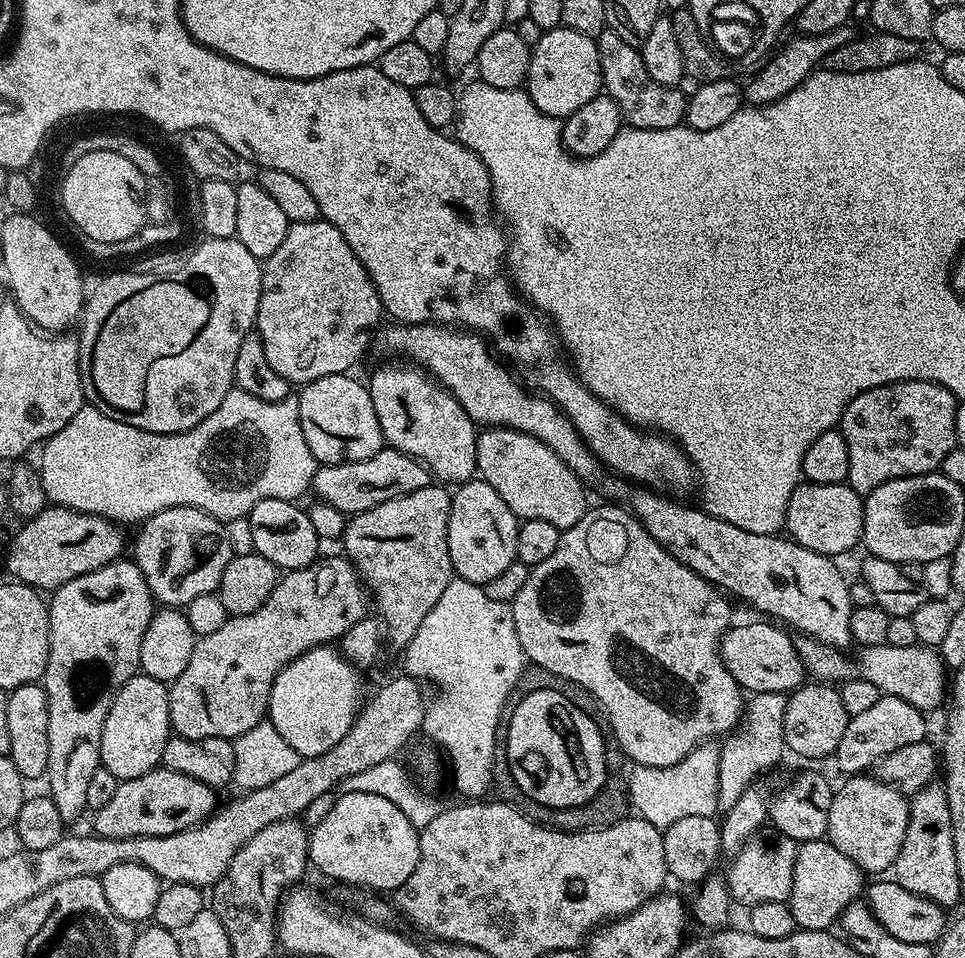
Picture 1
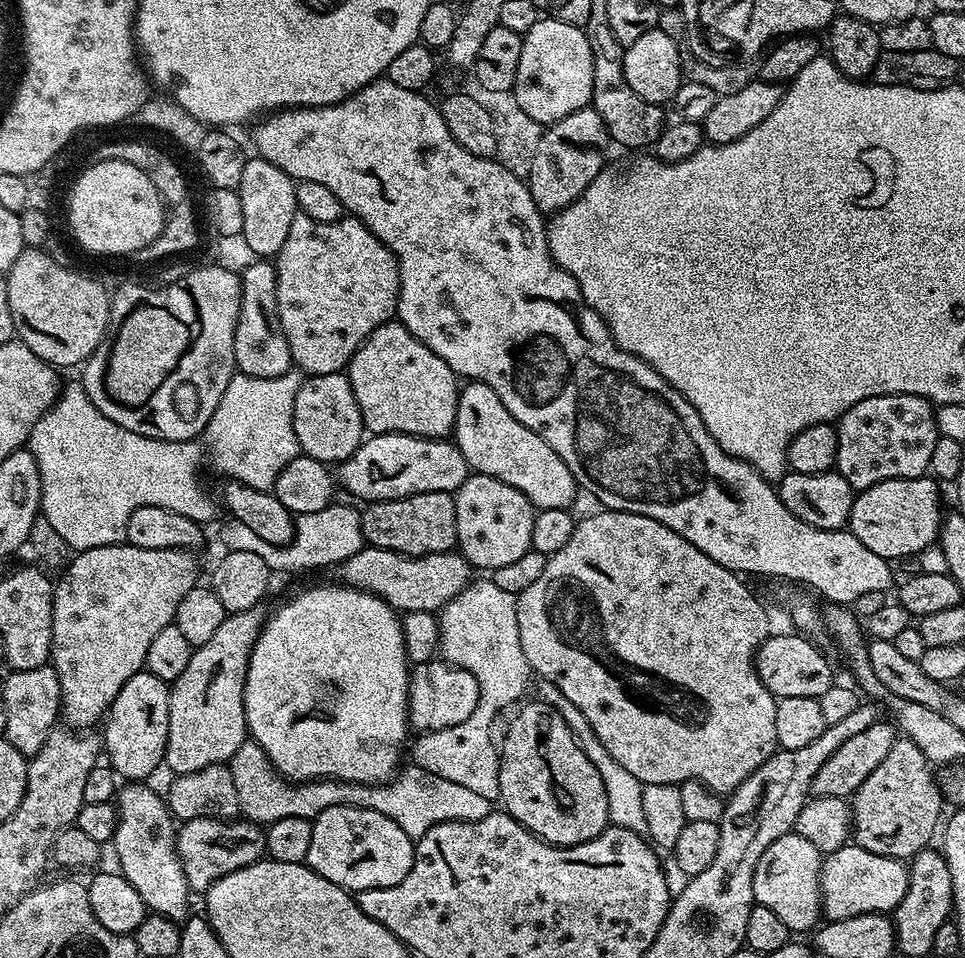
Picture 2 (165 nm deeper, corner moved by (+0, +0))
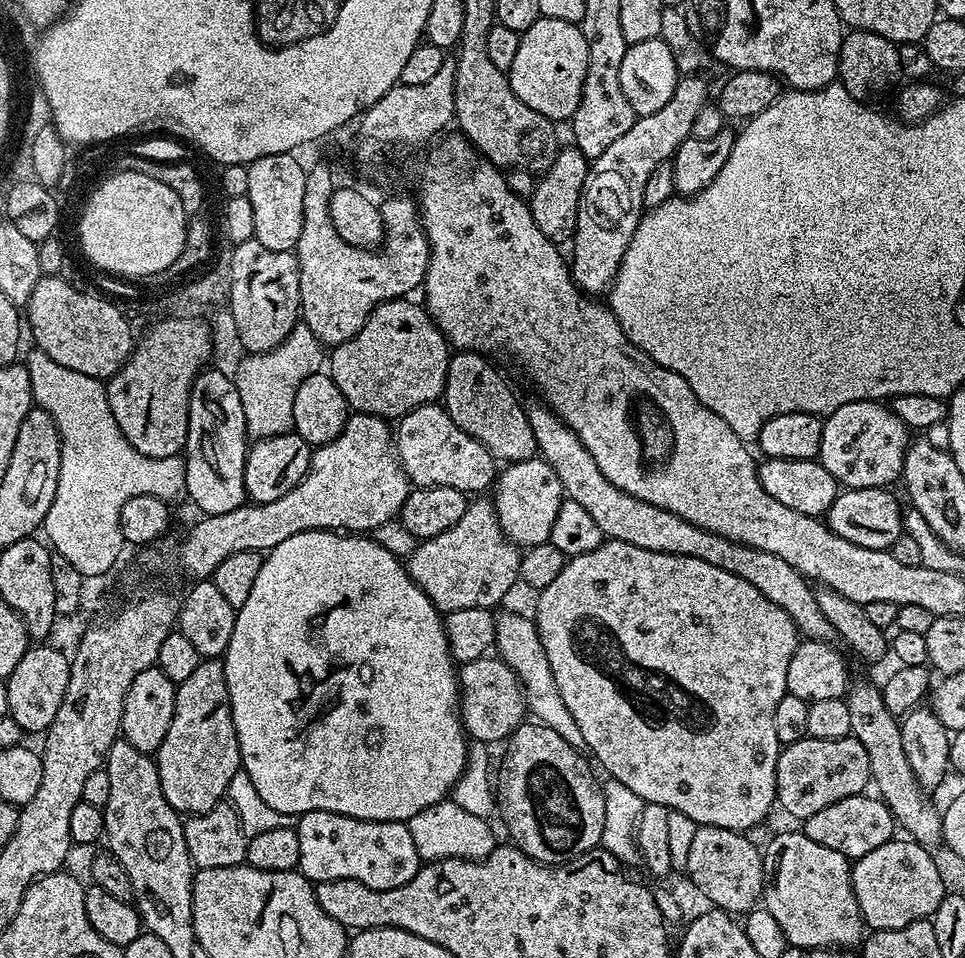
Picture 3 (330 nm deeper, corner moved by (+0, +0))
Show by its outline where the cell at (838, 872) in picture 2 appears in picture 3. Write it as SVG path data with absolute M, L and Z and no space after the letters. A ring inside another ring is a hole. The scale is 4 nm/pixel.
M911 838L903 839L887 840L885 844L878 846L878 850L870 850L870 854L858 858L852 864L852 885L854 886L854 898L858 898L860 917L869 929L878 932L898 930L902 926L910 926L910 922L915 920L932 917L946 895L944 880L940 877L940 868L936 865L935 858L932 857L933 853Z

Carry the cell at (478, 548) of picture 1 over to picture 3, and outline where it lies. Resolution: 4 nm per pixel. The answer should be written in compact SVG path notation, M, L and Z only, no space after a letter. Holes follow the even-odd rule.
M533 458L501 467L490 499L496 508L500 528L509 540L517 546L533 548L536 544L548 543L550 529L554 526L554 518L558 515L563 496L564 487L562 482L558 482L558 474L554 474L552 467L544 460Z

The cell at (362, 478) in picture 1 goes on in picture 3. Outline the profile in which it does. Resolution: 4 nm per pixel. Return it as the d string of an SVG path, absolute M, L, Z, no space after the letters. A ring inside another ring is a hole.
M439 403L423 404L399 417L394 428L394 447L409 485L417 488L450 486L465 494L484 494L498 475L498 461L487 446L459 428Z

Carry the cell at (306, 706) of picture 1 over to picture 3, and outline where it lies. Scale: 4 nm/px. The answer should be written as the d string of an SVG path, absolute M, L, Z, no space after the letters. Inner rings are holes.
M329 530L326 532L303 532L286 538L286 542L278 542L278 546L268 549L262 562L262 570L258 570L258 579L246 597L246 602L236 609L236 621L234 622L234 634L230 634L228 649L222 657L224 673L226 674L226 690L230 694L230 706L234 718L234 730L240 747L240 767L254 782L254 790L258 790L258 798L270 806L270 810L278 810L282 814L290 814L297 818L306 815L314 810L326 810L334 814L342 814L359 820L370 822L407 822L410 821L419 811L434 806L443 800L449 799L452 787L458 782L458 778L464 773L464 767L468 764L469 737L460 723L460 705L458 703L458 668L452 659L447 634L445 632L445 621L439 608L430 602L430 598L410 578L405 561L401 557L390 554L390 550L378 546L368 534L345 534L340 530Z

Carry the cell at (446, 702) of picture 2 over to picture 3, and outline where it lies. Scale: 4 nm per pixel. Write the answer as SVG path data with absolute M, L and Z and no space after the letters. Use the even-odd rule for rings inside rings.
M492 654L459 665L458 703L460 723L463 724L465 733L473 741L485 746L493 746L499 740L500 743L507 741L512 731L526 720L524 688L518 674L514 674L506 661Z

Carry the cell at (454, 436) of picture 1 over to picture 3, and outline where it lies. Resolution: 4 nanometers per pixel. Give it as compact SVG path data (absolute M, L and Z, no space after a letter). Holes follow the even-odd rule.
M401 298L380 304L354 338L331 349L332 381L342 390L353 413L383 416L392 422L418 406L435 404L443 397L450 345L432 321L427 307L410 301Z

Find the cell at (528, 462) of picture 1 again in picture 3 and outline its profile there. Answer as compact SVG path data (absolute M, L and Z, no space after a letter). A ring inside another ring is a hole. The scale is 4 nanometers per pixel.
M456 350L449 355L442 407L466 434L481 440L500 462L530 460L537 455L534 430L528 421L525 405L516 401L512 388L500 377L487 355Z

